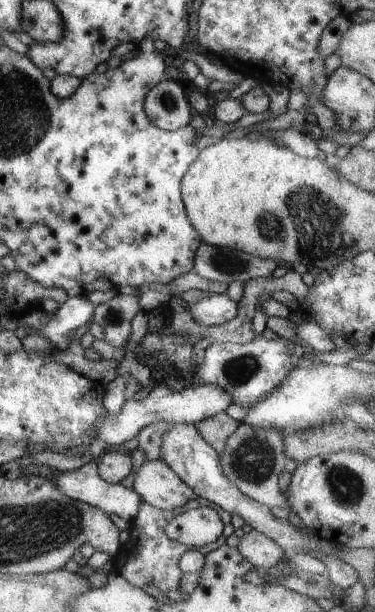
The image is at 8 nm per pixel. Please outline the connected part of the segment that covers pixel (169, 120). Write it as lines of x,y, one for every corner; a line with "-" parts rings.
174,78
161,80
147,92
144,112
154,126
165,131
188,126
194,114
185,98
184,86

